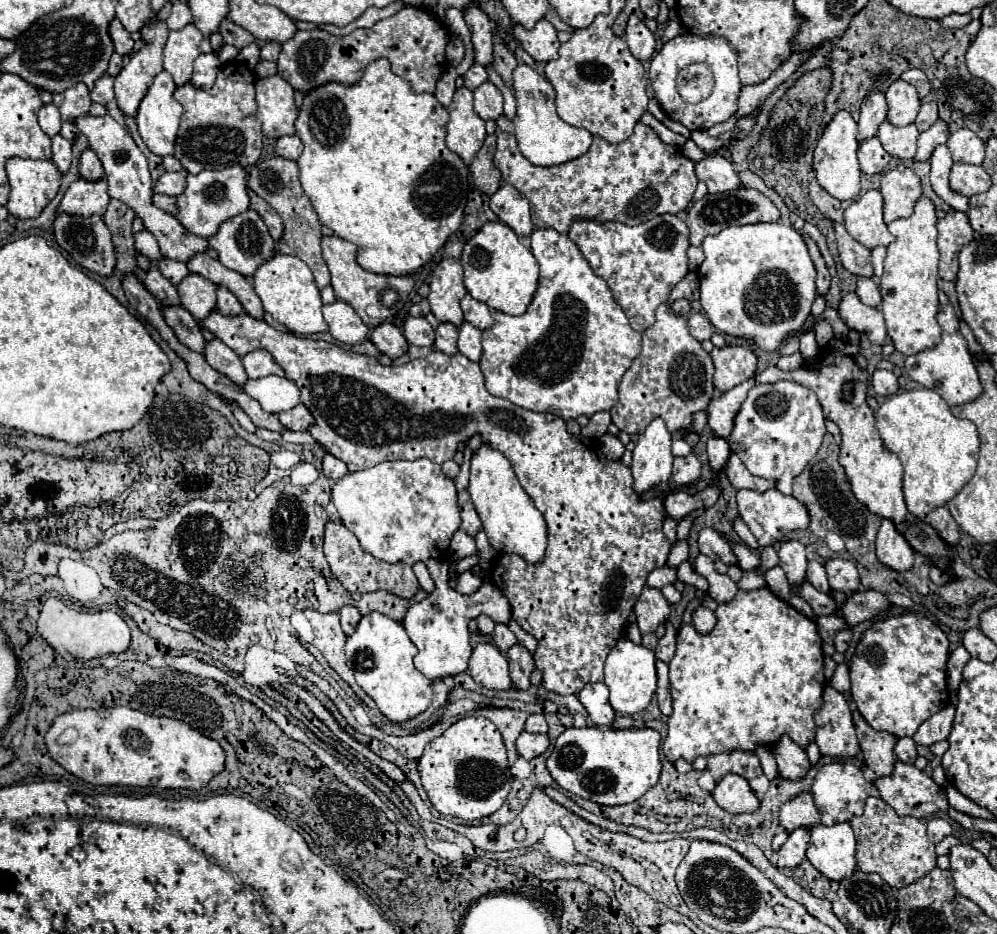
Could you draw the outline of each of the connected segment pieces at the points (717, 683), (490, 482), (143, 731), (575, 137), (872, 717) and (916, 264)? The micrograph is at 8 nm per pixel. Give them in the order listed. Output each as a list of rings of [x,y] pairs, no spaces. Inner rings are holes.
[[[758,588],[750,592],[738,590],[738,594],[730,602],[718,604],[716,626],[712,628],[712,632],[700,634],[692,624],[686,624],[680,628],[678,640],[676,640],[676,656],[670,662],[670,694],[672,694],[672,716],[668,718],[668,736],[662,744],[662,752],[666,760],[672,764],[678,758],[694,762],[698,756],[712,756],[722,752],[734,752],[734,750],[754,752],[756,746],[772,746],[782,736],[790,736],[802,750],[806,750],[806,746],[814,742],[814,734],[816,734],[814,714],[822,708],[822,694],[824,694],[824,654],[822,654],[822,640],[818,634],[818,626],[814,620],[796,612],[788,602],[774,596],[768,588]]]
[[[482,444],[482,448],[472,456],[468,492],[472,496],[472,502],[476,506],[480,520],[484,524],[484,532],[486,532],[490,544],[498,552],[522,556],[528,564],[536,564],[536,562],[544,560],[544,550],[548,546],[544,516],[534,506],[532,498],[520,486],[510,462],[506,460],[506,456],[502,452],[492,450],[486,444]]]
[[[126,706],[102,708],[102,710],[72,710],[60,714],[52,728],[46,734],[46,744],[50,756],[66,768],[70,774],[82,778],[84,782],[104,786],[158,786],[158,788],[190,788],[200,790],[210,782],[212,776],[224,770],[226,754],[222,746],[202,736],[198,730],[190,728],[188,724],[172,718],[158,718],[152,714],[144,714]],[[76,730],[76,740],[62,742],[64,732]]]
[[[518,64],[516,70],[512,72],[512,82],[514,82],[514,96],[516,96],[516,116],[512,122],[516,126],[518,148],[534,166],[564,164],[588,152],[592,144],[592,134],[584,128],[566,124],[556,114],[554,88],[544,76],[536,74],[526,64]]]
[[[900,614],[878,620],[856,646],[850,662],[852,698],[874,730],[914,736],[918,726],[950,704],[946,690],[948,638],[938,624],[922,614]]]
[[[922,196],[916,202],[914,214],[910,218],[898,218],[888,224],[888,230],[896,238],[888,246],[884,274],[880,280],[882,292],[882,314],[886,320],[888,336],[898,352],[912,356],[934,348],[940,342],[940,326],[936,322],[938,314],[938,248],[936,248],[936,210],[930,198]]]

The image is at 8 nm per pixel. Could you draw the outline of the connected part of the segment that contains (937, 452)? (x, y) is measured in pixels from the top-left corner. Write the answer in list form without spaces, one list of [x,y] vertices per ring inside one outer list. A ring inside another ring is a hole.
[[[918,388],[918,390],[906,390],[886,398],[880,410],[876,412],[876,428],[880,430],[880,438],[884,440],[884,446],[890,452],[894,452],[904,466],[906,506],[918,518],[924,518],[930,510],[938,506],[946,506],[976,472],[976,462],[980,452],[976,426],[970,420],[956,418],[950,406],[934,390]]]

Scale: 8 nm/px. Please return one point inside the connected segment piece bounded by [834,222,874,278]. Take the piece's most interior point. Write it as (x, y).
(856, 258)

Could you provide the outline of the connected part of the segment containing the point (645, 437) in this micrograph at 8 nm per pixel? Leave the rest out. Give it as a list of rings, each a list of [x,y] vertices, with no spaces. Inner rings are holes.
[[[654,418],[632,450],[632,478],[638,494],[670,480],[672,474],[672,438],[662,418]]]

